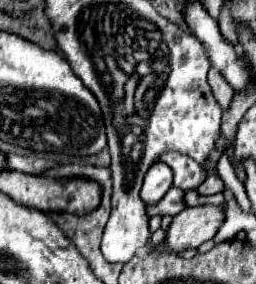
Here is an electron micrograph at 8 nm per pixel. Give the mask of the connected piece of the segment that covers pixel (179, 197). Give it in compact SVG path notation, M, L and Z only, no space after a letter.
M170 188L168 194L154 206L148 206L148 214L154 216L154 214L170 214L170 216L176 216L180 214L182 210L186 210L186 200L184 200L184 190L180 188Z

